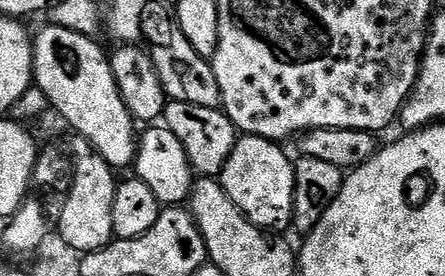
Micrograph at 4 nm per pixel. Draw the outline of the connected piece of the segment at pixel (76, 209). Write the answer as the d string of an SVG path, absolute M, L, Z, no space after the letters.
M75 138L69 149L69 156L74 163L74 180L71 192L63 207L58 231L73 249L86 254L101 250L111 243L113 230L113 194L117 183L116 173L107 165L105 158L95 152L95 147L88 140Z

